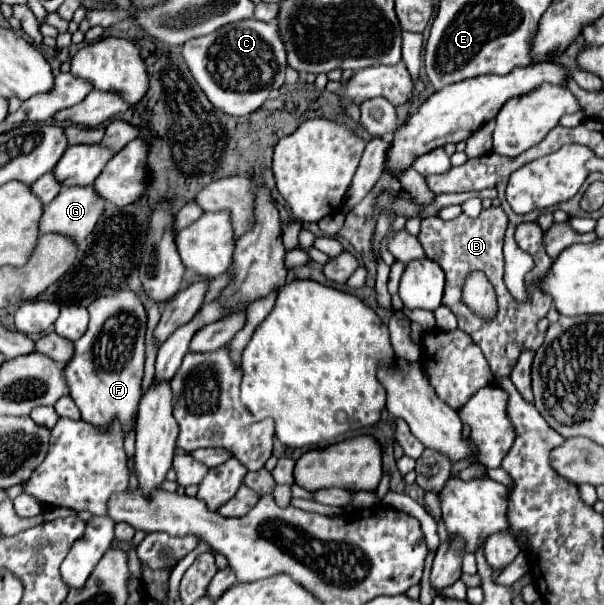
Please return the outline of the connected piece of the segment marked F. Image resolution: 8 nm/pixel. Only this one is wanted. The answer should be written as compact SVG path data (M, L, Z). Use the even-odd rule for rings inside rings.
M119 291L113 297L93 301L89 305L89 315L91 321L85 335L75 341L73 357L63 365L63 379L83 421L105 429L119 417L123 431L127 431L141 395L147 313L133 291Z

